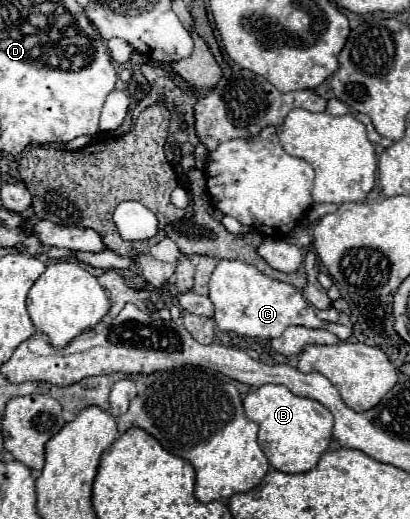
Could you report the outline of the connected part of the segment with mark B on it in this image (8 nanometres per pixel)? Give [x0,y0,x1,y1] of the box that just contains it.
[244,385,334,473]

